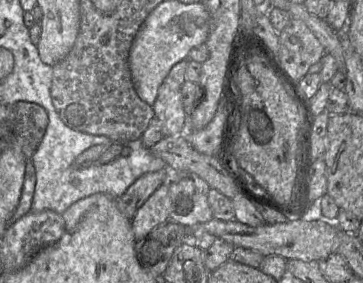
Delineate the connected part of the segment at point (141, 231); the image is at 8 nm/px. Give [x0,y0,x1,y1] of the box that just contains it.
[131,181,170,242]

